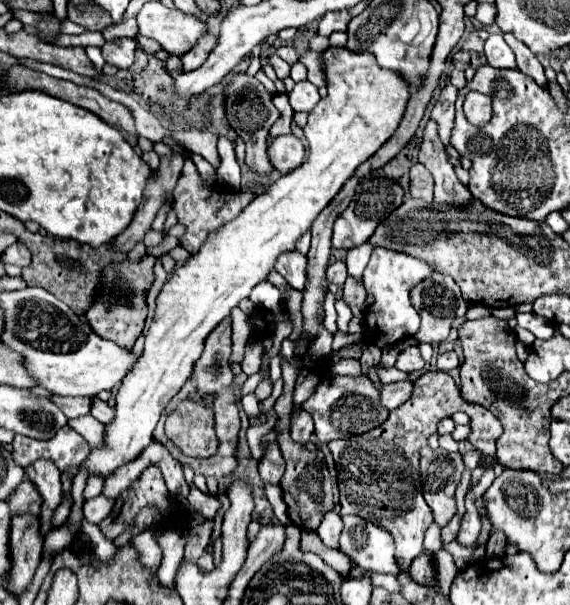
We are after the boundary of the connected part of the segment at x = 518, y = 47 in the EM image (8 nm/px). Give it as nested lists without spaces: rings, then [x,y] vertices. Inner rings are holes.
[[[504,34],[504,40],[506,40],[506,44],[512,48],[512,52],[516,54],[516,68],[518,68],[522,74],[534,78],[534,82],[538,82],[540,86],[548,86],[548,84],[546,84],[544,70],[542,70],[542,64],[538,62],[538,58],[536,58],[522,42],[518,42],[512,34]]]

